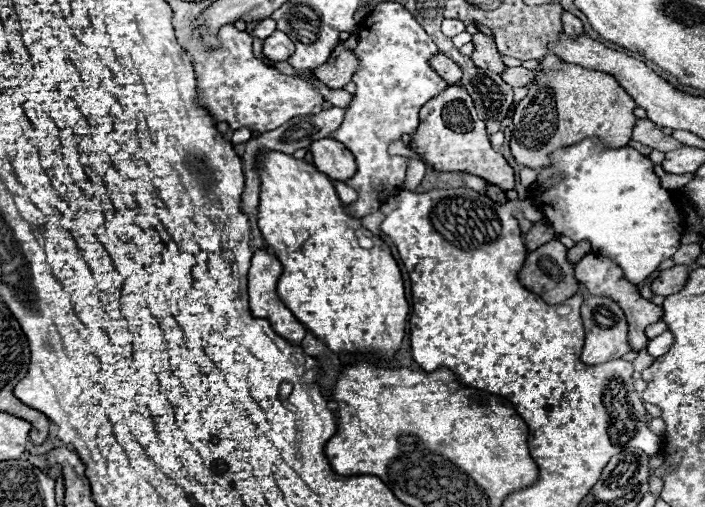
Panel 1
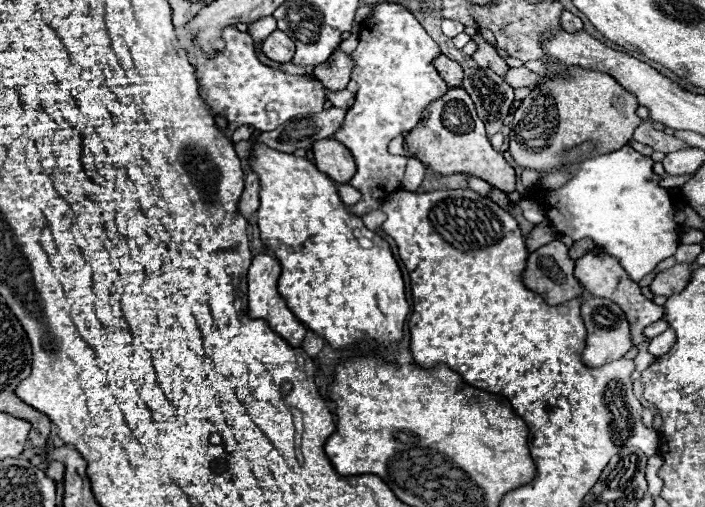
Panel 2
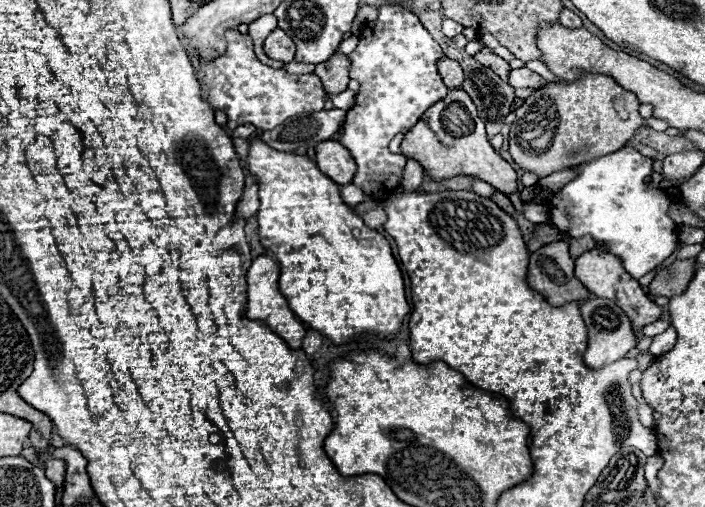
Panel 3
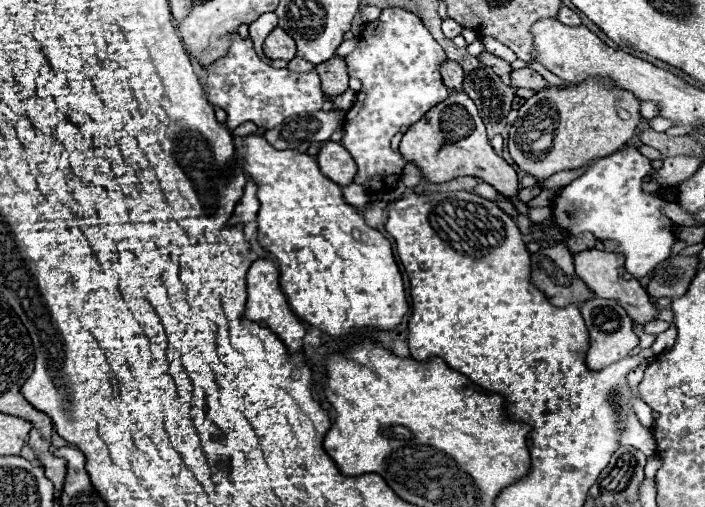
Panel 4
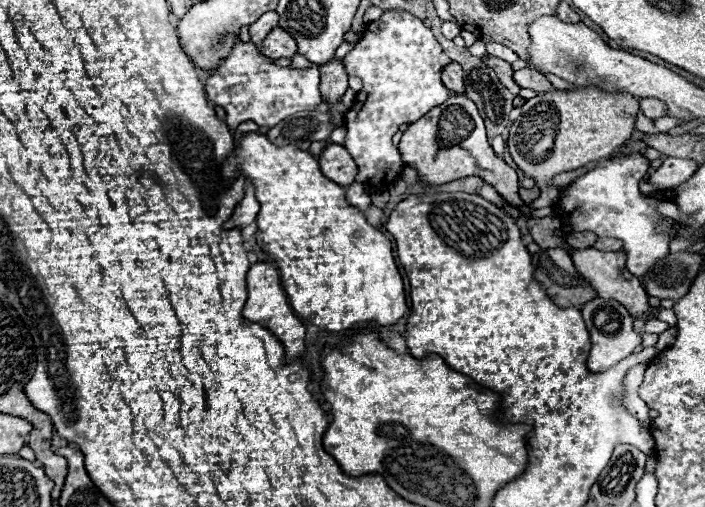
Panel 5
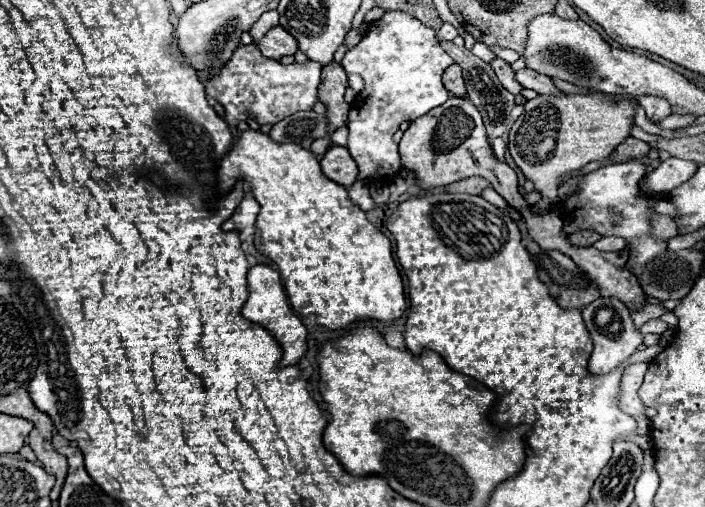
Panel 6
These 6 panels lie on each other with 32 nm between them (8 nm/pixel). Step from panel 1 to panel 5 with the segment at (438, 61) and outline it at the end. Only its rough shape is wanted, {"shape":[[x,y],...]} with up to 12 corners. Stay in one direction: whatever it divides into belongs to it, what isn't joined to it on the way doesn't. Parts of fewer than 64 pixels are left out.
{"shape":[[456,62],[442,70],[448,90],[464,94],[462,68]]}

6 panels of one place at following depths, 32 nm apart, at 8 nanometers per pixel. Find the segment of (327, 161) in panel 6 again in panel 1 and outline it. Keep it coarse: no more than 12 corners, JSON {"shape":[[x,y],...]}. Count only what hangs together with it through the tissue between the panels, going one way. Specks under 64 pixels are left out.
{"shape":[[332,138],[312,142],[314,166],[332,180],[346,182],[356,162]]}

